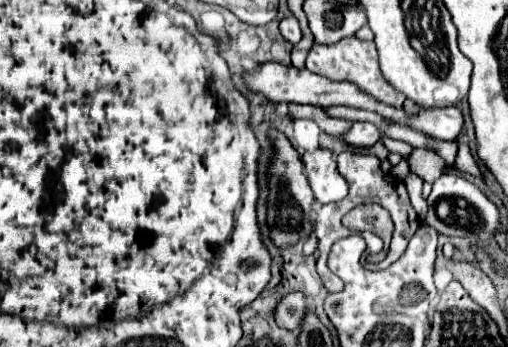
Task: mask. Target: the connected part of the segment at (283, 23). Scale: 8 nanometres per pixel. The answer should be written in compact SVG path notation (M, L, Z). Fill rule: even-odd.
M286 16L280 20L280 32L290 44L298 44L302 38L302 30L300 30L298 20L294 16Z

